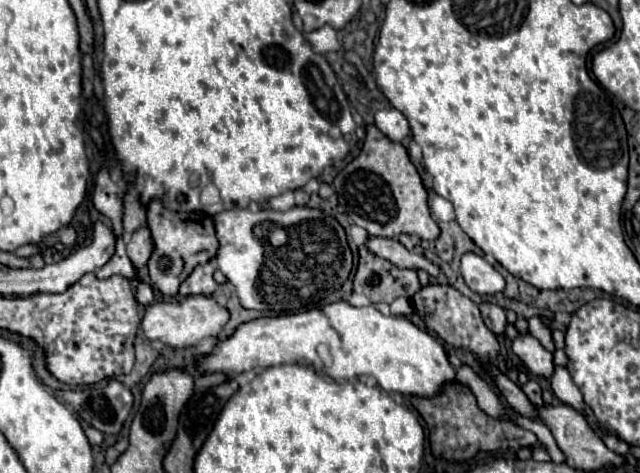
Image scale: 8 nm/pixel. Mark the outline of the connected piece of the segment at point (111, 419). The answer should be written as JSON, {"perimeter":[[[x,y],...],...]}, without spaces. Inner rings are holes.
{"perimeter":[[[110,379],[104,387],[56,389],[54,395],[74,409],[74,413],[102,433],[118,435],[132,411],[132,393],[118,381]]]}

